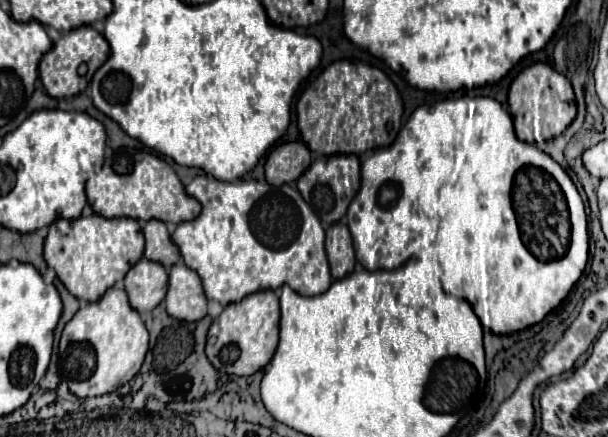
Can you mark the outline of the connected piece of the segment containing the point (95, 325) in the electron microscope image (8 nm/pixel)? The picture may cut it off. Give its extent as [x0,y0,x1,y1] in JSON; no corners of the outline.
[59,286,149,398]

